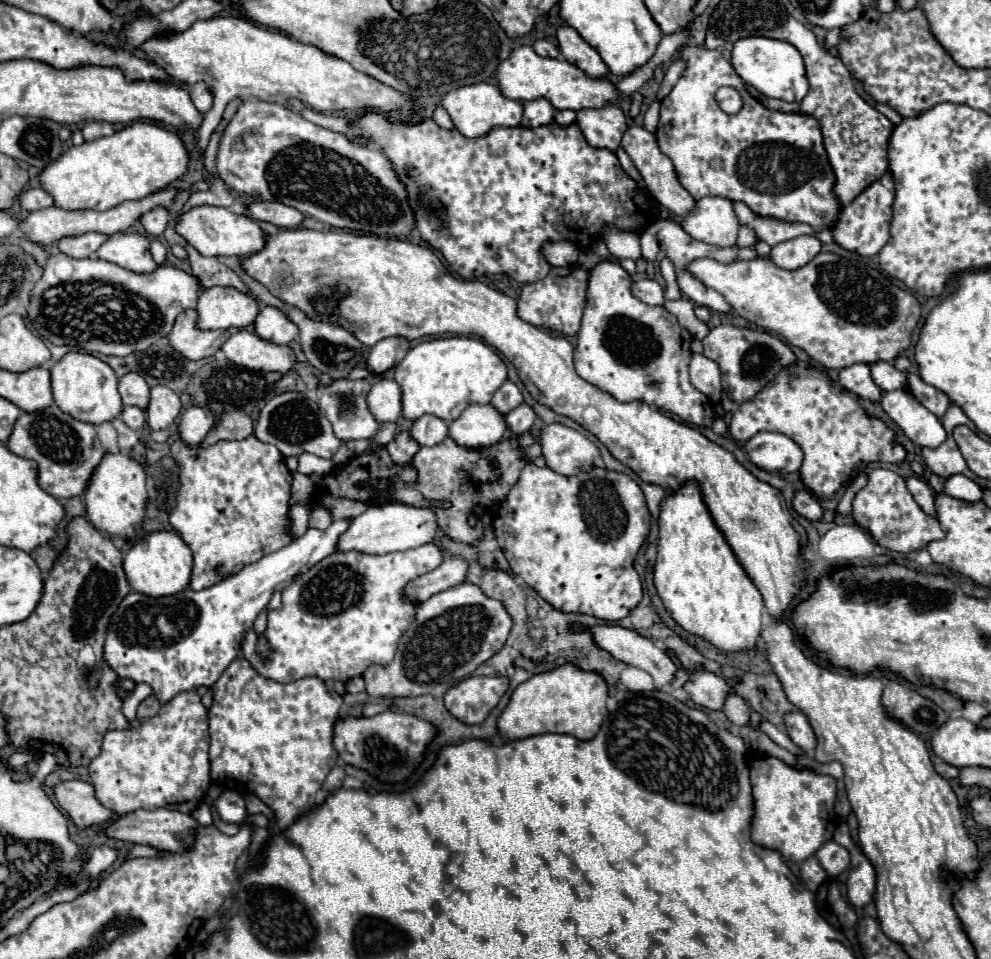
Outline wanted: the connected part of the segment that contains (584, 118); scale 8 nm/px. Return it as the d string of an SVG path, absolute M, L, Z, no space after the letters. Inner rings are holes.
M612 102L598 110L578 110L576 124L580 126L590 146L616 152L626 130L626 116L620 104Z

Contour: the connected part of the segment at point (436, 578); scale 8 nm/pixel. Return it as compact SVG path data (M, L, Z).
M450 556L436 570L410 582L404 590L404 594L412 602L424 602L442 590L462 584L466 580L466 572L468 572L468 562L458 556Z

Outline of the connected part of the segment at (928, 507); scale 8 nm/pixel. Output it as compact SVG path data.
M912 476L912 478L906 478L906 486L908 490L912 492L916 504L930 516L936 514L936 508L934 508L934 490L928 486L928 482L924 482L922 478L918 476Z

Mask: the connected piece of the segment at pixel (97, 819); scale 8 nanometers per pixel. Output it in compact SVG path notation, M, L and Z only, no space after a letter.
M82 780L62 782L56 788L56 802L58 806L76 822L76 826L86 828L92 824L104 824L114 814L98 804L94 796L94 786Z

